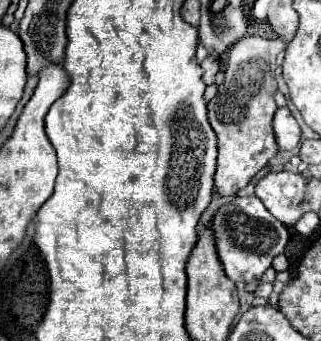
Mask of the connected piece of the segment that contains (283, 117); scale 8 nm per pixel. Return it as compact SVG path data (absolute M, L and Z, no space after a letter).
M286 106L276 110L273 118L273 130L276 132L278 146L282 150L294 150L300 144L300 126Z

